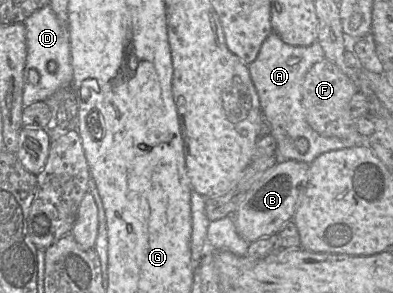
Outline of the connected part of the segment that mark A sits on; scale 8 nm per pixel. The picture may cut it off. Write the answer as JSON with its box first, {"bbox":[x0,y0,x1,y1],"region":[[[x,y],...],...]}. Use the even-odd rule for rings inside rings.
{"bbox":[248,32,356,165],"region":[[[271,32],[262,43],[255,61],[248,65],[259,97],[261,111],[271,124],[270,135],[277,142],[276,156],[278,160],[296,160],[310,165],[325,152],[356,146],[355,142],[322,136],[307,122],[302,104],[304,78],[311,67],[324,58],[323,48],[317,41],[310,46],[292,46],[283,42],[275,32]],[[300,137],[306,138],[309,142],[306,153],[300,153],[295,146],[296,139]]]}

